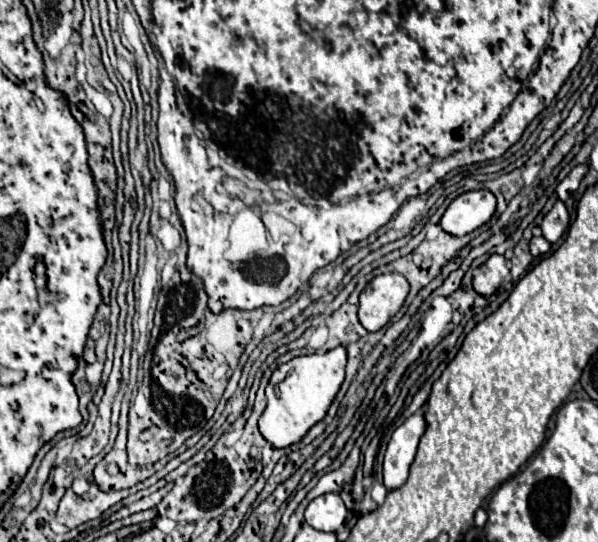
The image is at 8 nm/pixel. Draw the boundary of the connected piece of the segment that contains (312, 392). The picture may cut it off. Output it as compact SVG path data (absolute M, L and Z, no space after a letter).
M345 346L333 348L325 354L307 354L281 364L267 386L267 408L259 418L259 430L275 448L297 444L319 420L325 418L333 398L337 396L347 366Z

